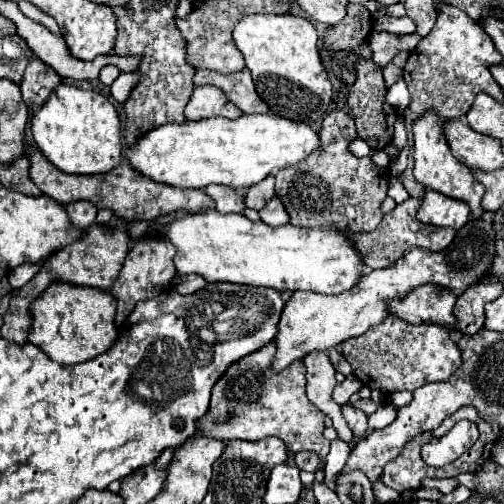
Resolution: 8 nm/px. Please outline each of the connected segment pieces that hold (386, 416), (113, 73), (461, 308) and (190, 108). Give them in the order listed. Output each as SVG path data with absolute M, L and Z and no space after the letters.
M385 403L381 405L373 415L369 415L369 431L375 431L375 429L383 429L385 425L389 425L397 415L397 407L391 405L391 403Z
M107 65L107 67L103 67L101 69L101 75L99 75L99 81L103 83L103 85L111 85L117 77L119 77L119 69L115 67L115 65Z
M481 281L477 285L471 285L465 293L461 293L453 307L453 315L457 319L455 331L461 331L463 335L475 335L483 327L485 303L495 301L501 293L501 281Z
M201 85L193 89L193 95L189 103L185 105L185 117L189 121L199 121L207 117L227 117L227 119L237 119L243 113L227 99L227 95L213 87L213 85Z

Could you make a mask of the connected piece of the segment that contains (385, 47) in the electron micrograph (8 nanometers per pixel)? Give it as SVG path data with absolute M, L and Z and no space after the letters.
M371 31L369 37L369 45L371 45L371 61L383 69L397 51L413 51L417 47L417 43L421 41L421 35L411 33L411 35L393 35L387 31Z

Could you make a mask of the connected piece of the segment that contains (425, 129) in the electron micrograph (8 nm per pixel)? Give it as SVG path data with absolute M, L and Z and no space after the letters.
M425 115L425 117L415 121L415 125L413 125L413 139L415 139L415 145L413 145L413 157L415 157L413 175L427 189L439 191L439 193L443 193L451 199L459 199L459 201L467 203L469 209L471 209L471 217L481 219L483 213L485 213L483 207L481 207L481 197L483 197L485 189L479 181L473 179L473 171L467 165L459 163L451 155L451 149L445 141L445 135L443 135L441 129L443 129L443 121L437 115Z

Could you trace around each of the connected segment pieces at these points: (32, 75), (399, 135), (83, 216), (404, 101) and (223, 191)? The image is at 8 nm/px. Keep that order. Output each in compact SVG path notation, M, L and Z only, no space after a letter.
M31 57L29 65L23 73L23 81L21 81L21 95L27 107L39 107L45 103L47 95L55 89L55 85L59 85L61 79L59 75L45 65L43 61Z
M397 115L395 121L395 133L393 133L393 143L397 149L401 149L407 143L407 133L405 133L405 123L403 123L403 115Z
M87 201L69 203L69 205L65 205L65 211L75 229L87 229L95 221L95 215L97 215L97 207Z
M403 81L391 85L391 87L387 89L385 99L387 99L387 103L389 103L391 107L395 107L395 109L399 109L399 111L405 111L407 105L411 103L411 95L409 95L407 85L405 85Z
M215 185L215 187L207 187L205 193L211 195L211 199L215 201L215 209L219 213L243 213L245 217L249 217L253 221L259 219L257 211L245 207L243 203L239 205L239 191L231 189L231 187L219 187L219 185Z

